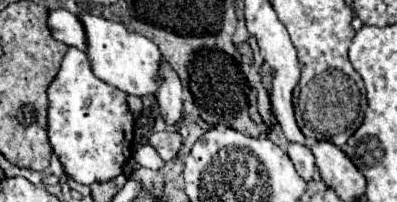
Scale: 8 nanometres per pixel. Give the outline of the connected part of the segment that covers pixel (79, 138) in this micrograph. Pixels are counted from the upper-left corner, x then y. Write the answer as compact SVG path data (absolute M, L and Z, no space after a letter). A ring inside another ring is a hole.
M77 48L65 54L57 78L49 90L49 142L59 156L65 172L81 184L105 182L117 178L125 166L125 150L129 152L133 140L133 118L127 106L127 94L99 80L89 70L89 58Z

